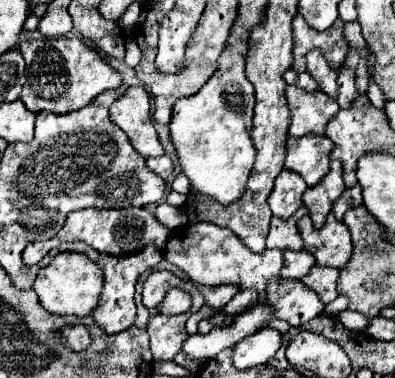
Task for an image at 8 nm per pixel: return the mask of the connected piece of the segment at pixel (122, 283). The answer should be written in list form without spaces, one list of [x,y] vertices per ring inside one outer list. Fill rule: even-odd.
[[[149,244],[137,253],[123,257],[110,256],[106,253],[102,259],[96,259],[96,257],[98,253],[94,253],[92,261],[96,261],[104,271],[104,287],[96,309],[92,311],[92,317],[106,333],[118,333],[134,325],[136,321],[135,284],[143,272],[153,269],[161,262],[161,253],[154,244]]]

